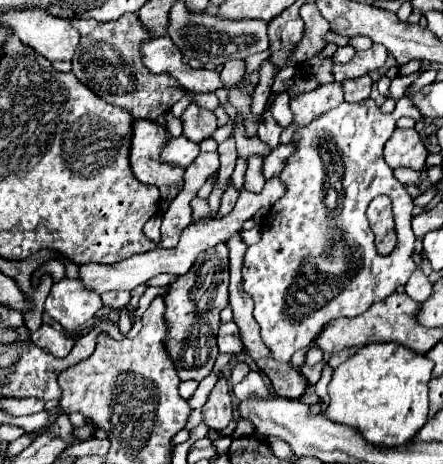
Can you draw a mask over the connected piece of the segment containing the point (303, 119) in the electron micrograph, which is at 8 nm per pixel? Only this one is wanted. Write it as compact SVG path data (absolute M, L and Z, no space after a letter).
M320 84L312 92L304 92L304 94L294 96L292 102L290 102L290 108L294 112L294 120L288 128L284 128L282 131L280 143L288 144L288 142L292 142L294 133L298 128L310 124L312 120L316 120L318 116L336 108L342 102L344 102L344 96L342 96L340 84Z

